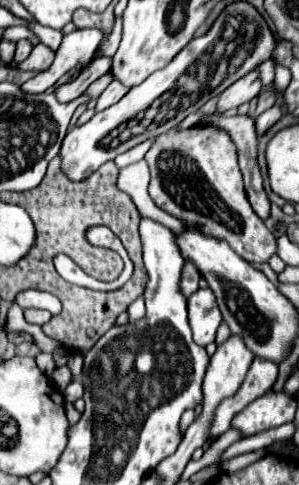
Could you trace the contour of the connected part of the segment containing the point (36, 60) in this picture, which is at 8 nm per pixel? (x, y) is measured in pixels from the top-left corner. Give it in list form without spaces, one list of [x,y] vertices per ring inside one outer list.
[[[37,44],[37,46],[33,48],[31,56],[29,56],[25,62],[17,64],[17,70],[43,72],[43,70],[47,70],[47,68],[53,64],[53,58],[55,58],[55,54],[53,54],[49,48],[45,48],[43,44]]]

